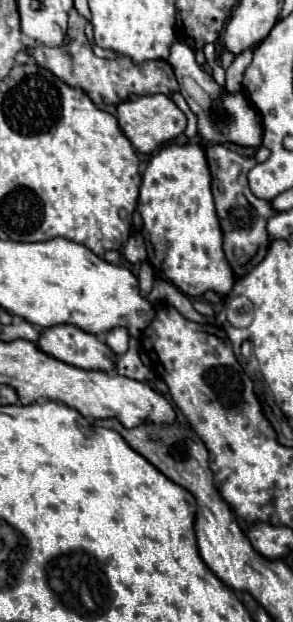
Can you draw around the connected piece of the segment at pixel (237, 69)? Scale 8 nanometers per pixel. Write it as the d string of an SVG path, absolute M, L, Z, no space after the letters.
M251 47L251 49L247 49L245 53L237 55L235 61L231 63L231 67L227 69L227 83L225 83L225 89L227 89L231 95L237 93L237 91L241 91L241 81L243 81L243 75L245 75L247 65L251 63L253 49L255 49L255 47Z

